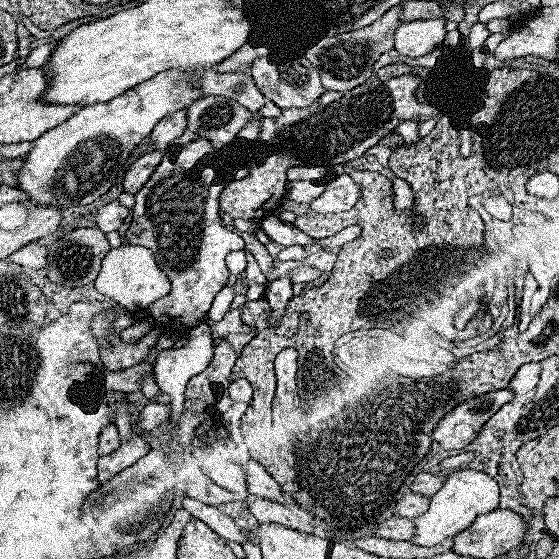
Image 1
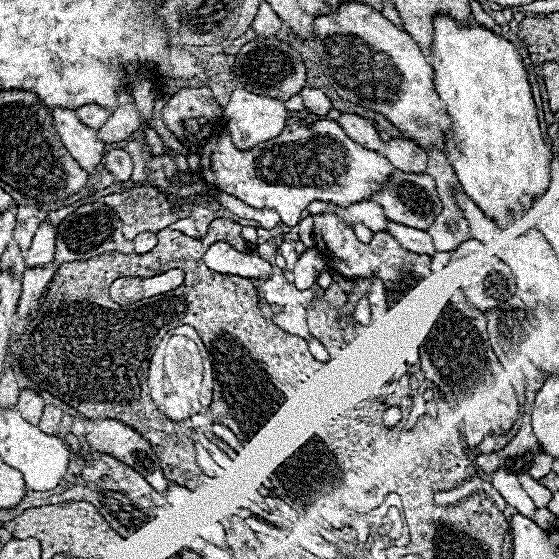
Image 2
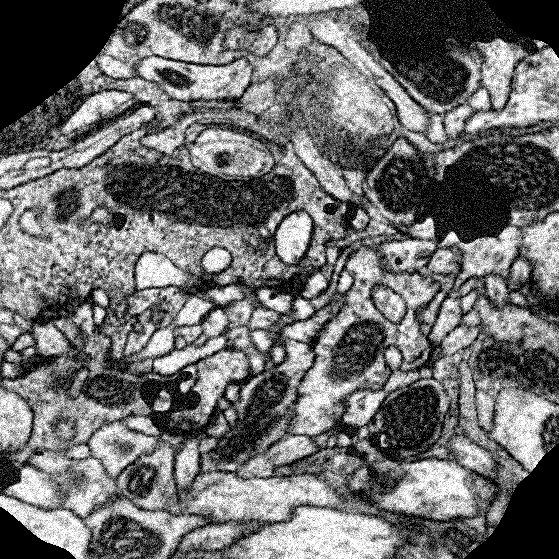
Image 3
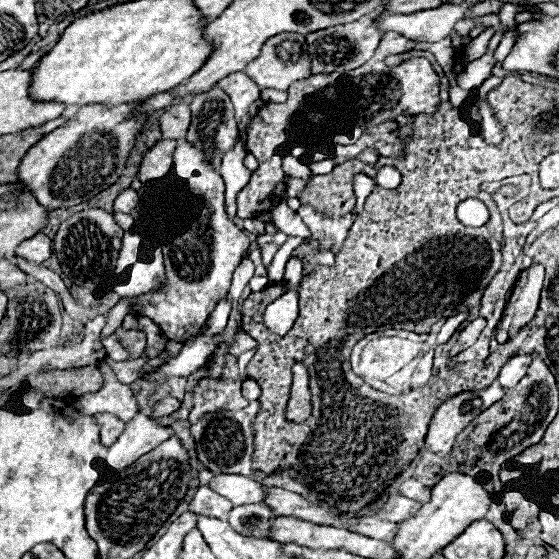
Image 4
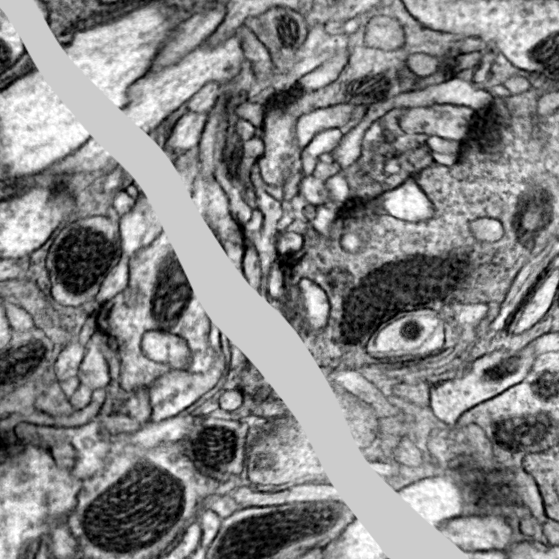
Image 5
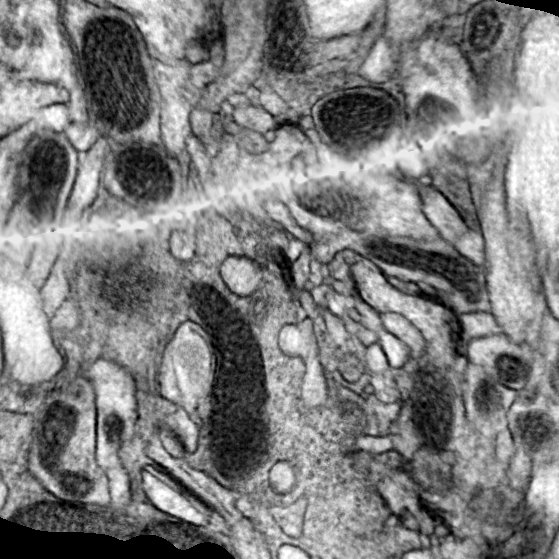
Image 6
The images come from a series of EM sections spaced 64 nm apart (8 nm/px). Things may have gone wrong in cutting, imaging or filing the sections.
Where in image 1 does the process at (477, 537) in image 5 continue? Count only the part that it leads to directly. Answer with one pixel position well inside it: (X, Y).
(497, 533)

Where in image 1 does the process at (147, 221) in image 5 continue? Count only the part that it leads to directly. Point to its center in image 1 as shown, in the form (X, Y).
(129, 277)

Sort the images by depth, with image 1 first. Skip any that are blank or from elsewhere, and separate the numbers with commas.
1, 2, 4, 6, 3, 5

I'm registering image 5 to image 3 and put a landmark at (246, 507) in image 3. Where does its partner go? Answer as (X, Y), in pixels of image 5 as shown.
(189, 64)

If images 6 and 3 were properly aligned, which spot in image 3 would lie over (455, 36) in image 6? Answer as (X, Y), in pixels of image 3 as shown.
(463, 517)

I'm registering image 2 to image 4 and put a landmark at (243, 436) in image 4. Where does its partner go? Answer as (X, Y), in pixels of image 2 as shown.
(96, 249)

